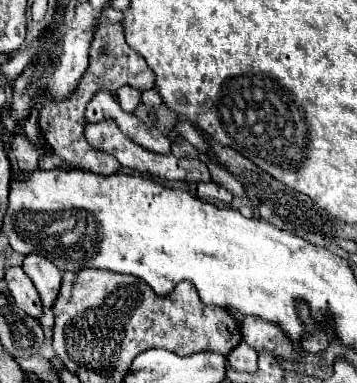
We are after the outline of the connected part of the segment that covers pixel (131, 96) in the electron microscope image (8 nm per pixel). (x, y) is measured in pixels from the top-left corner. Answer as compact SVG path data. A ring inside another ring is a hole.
M122 87L118 91L118 99L120 99L120 107L126 111L126 113L132 113L136 109L136 105L140 103L140 97L142 97L142 91L134 89L134 87Z

